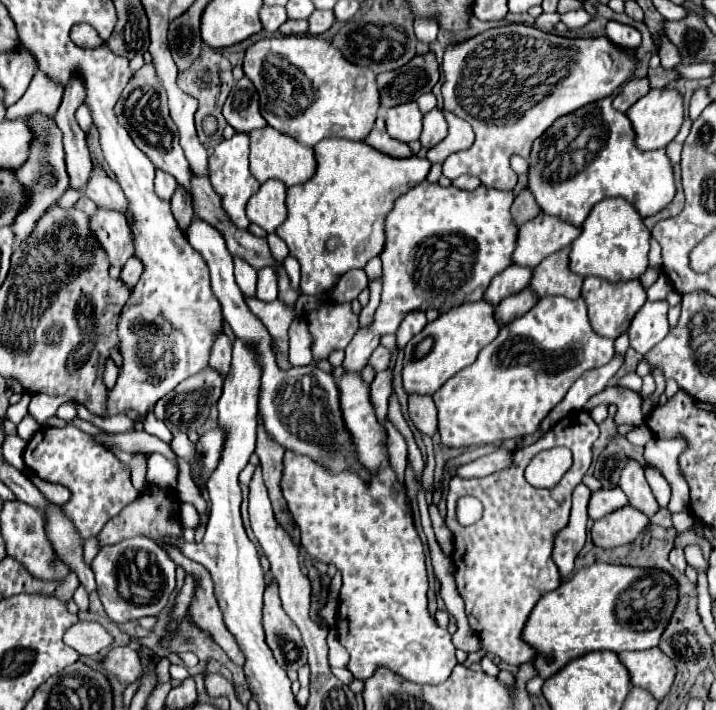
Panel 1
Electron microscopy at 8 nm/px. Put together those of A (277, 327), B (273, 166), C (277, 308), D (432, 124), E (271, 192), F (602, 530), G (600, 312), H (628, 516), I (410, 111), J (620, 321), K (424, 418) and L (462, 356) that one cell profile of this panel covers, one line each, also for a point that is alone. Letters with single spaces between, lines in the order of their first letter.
A C
B
D
E
F H
G J
I
K
L

